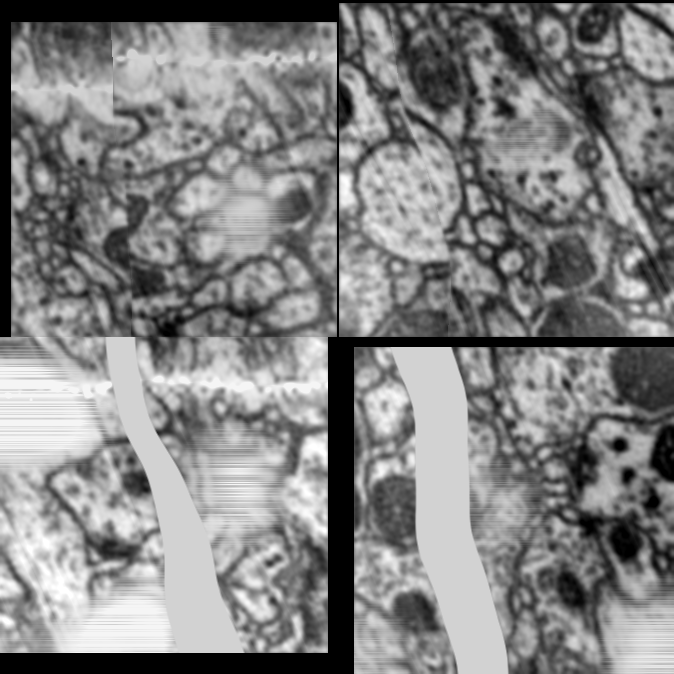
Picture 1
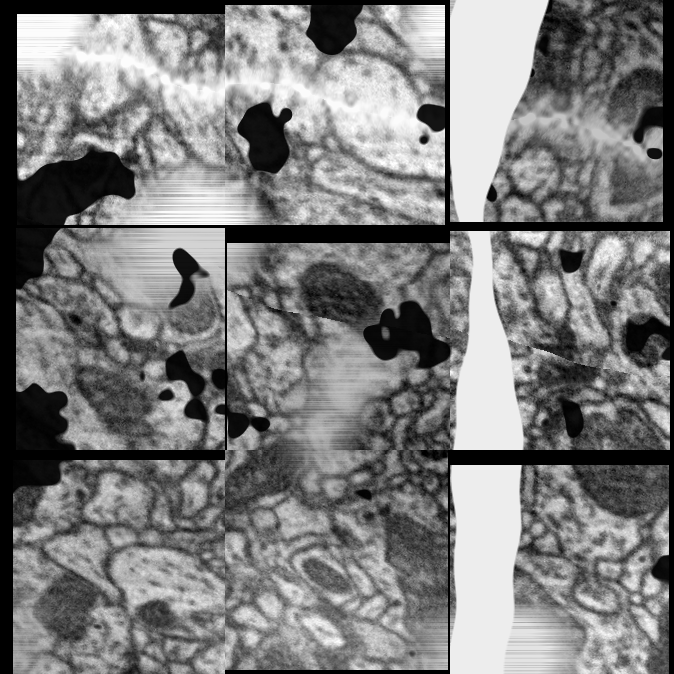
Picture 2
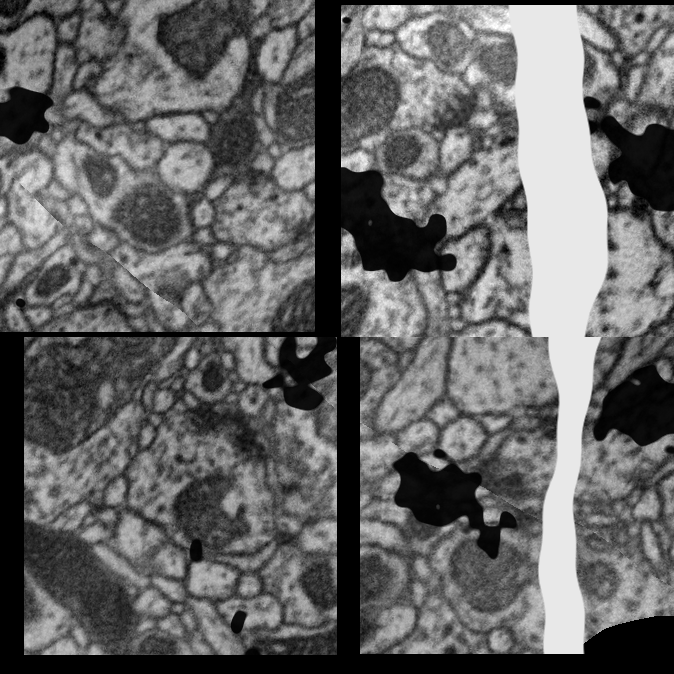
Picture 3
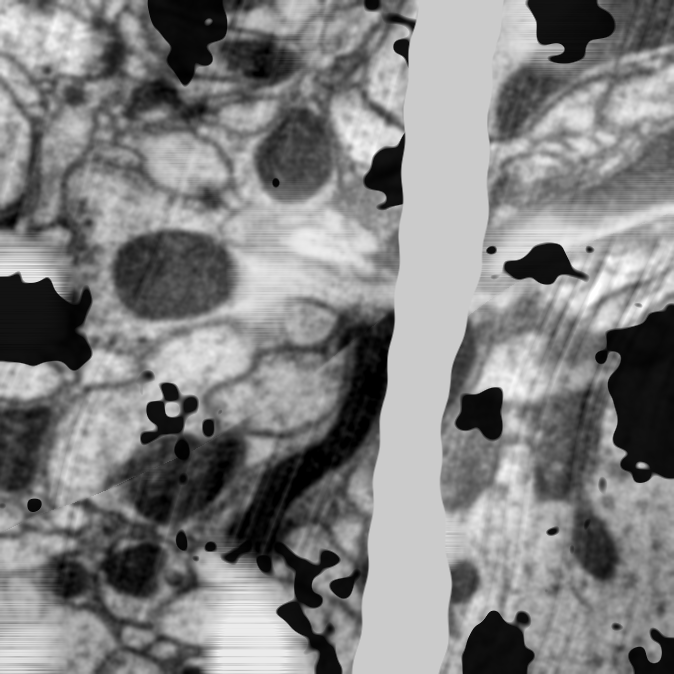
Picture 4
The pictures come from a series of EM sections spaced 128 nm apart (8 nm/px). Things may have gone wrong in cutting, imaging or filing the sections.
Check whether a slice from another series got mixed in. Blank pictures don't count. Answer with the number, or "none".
4

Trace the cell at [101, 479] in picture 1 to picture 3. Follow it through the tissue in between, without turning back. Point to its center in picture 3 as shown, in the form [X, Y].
[140, 150]

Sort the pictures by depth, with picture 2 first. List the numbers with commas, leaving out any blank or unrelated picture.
2, 3, 1

